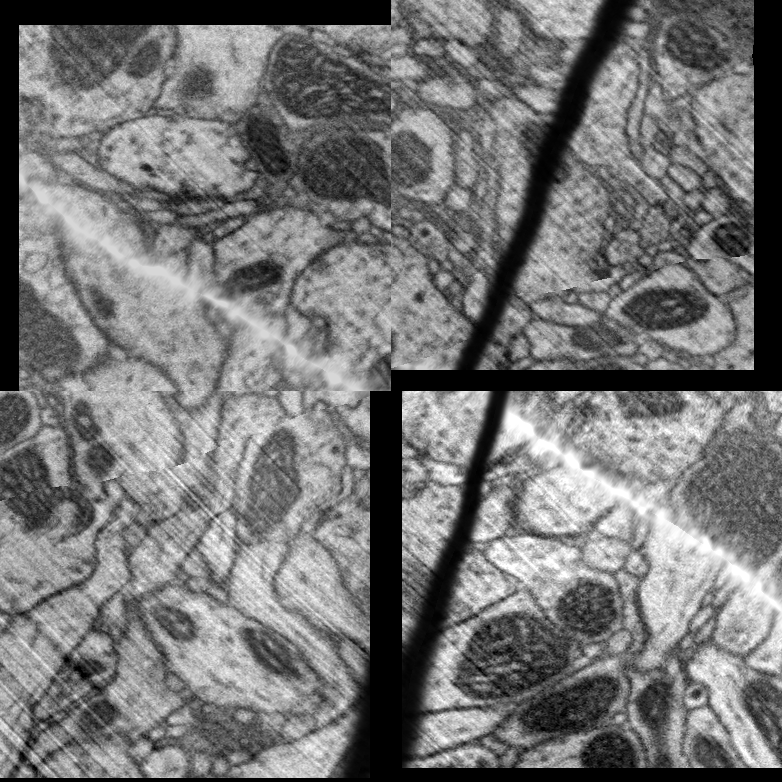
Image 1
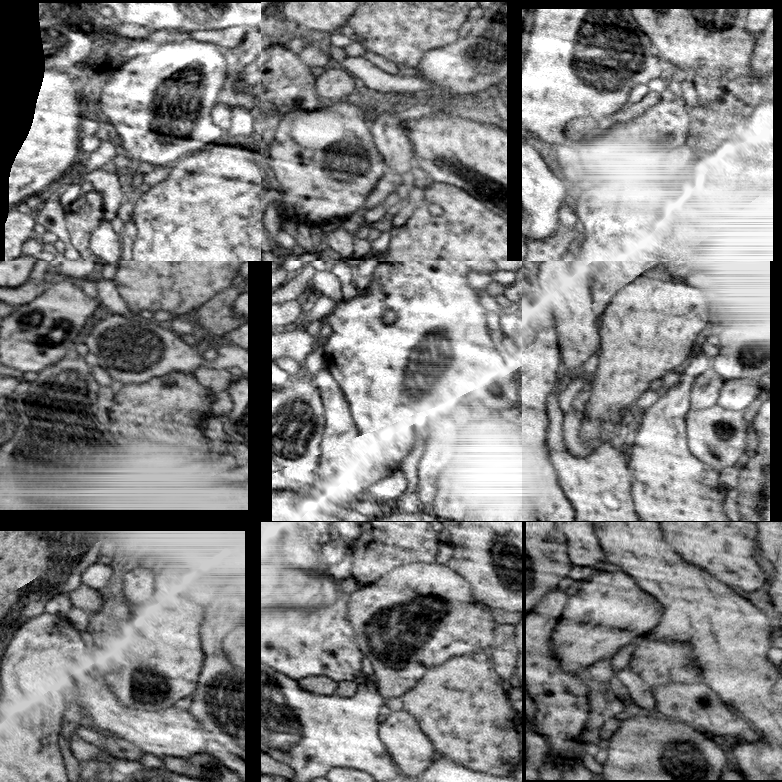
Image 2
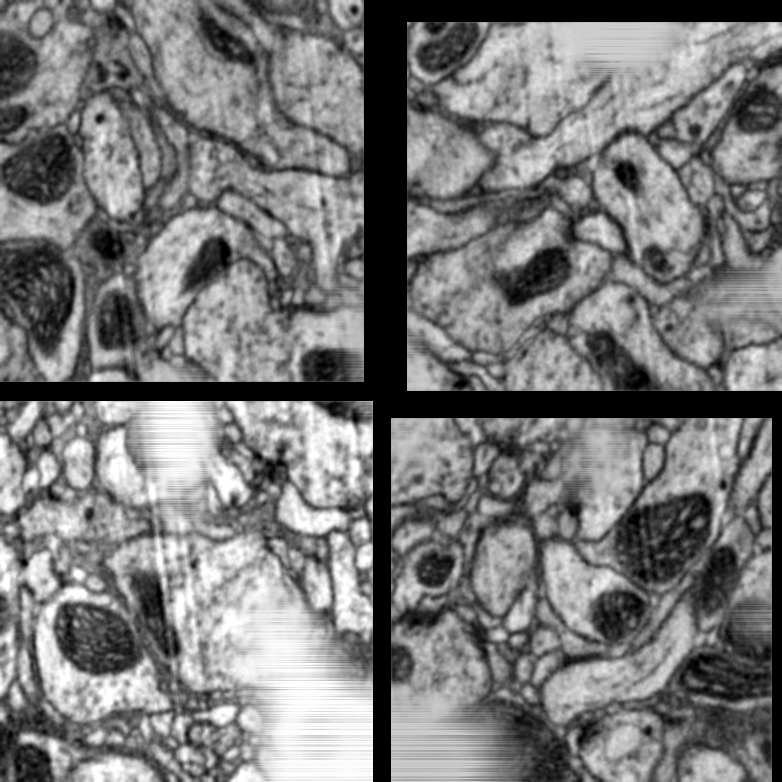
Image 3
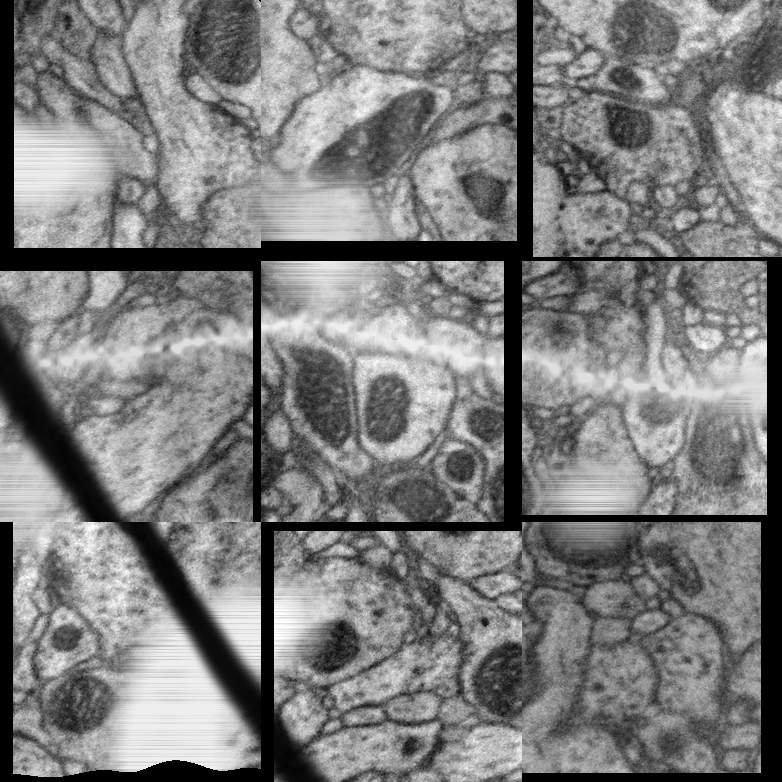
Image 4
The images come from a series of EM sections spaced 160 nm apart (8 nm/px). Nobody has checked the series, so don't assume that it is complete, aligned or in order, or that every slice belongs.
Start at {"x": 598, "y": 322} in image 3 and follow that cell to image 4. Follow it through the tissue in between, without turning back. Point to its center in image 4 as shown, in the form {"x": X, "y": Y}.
{"x": 333, "y": 621}

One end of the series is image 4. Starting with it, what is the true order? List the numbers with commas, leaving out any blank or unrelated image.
4, 2, 3, 1

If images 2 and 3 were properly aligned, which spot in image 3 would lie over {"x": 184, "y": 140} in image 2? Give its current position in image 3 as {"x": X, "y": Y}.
{"x": 127, "y": 631}

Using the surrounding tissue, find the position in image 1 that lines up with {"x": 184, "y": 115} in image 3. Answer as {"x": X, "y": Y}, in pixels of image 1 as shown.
{"x": 133, "y": 228}

